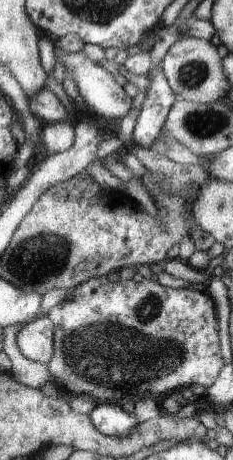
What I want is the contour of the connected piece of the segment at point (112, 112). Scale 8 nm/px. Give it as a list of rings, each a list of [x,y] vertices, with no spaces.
[[[56,46],[55,53],[57,54],[57,60],[72,73],[72,78],[76,86],[79,87],[81,97],[86,102],[89,111],[93,111],[106,118],[107,121],[109,119],[119,121],[130,113],[133,107],[133,99],[127,95],[125,87],[122,87],[122,85],[114,79],[115,75],[108,73],[100,63],[88,59],[84,51],[67,53],[64,49]]]

